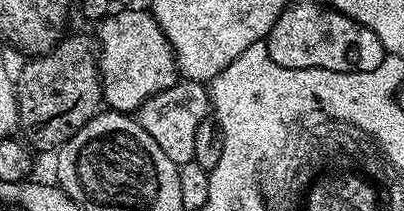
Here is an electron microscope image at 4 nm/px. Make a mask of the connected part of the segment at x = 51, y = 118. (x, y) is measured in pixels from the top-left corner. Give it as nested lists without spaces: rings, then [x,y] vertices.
[[[72,34],[63,37],[46,54],[31,57],[27,61],[30,63],[16,74],[20,134],[35,151],[57,151],[104,106],[95,39],[91,35],[89,38],[86,34]]]

